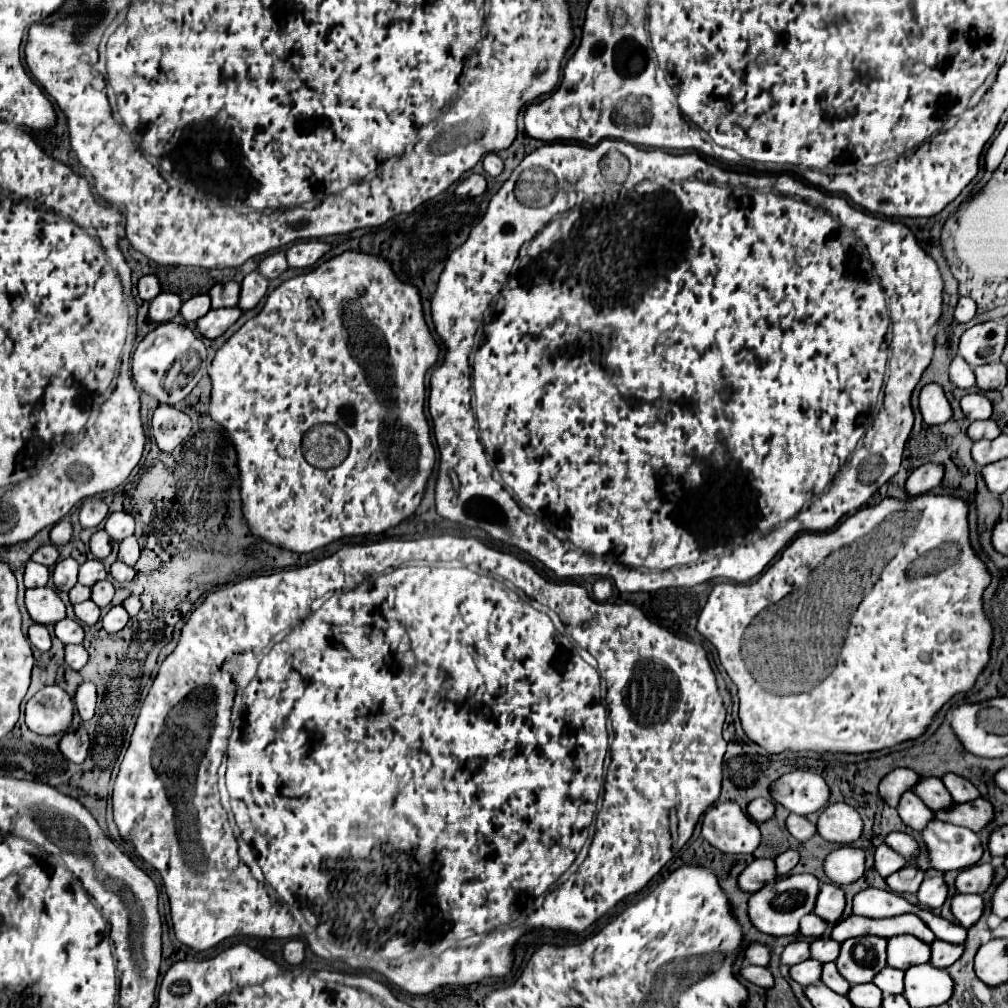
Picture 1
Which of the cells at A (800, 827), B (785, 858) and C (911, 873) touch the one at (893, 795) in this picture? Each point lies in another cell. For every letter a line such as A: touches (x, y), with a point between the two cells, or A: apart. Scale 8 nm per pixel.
A: apart
B: apart
C: apart

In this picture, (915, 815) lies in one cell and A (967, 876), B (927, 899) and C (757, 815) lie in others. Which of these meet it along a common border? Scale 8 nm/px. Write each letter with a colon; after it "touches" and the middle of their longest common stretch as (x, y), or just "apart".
A: apart
B: apart
C: apart

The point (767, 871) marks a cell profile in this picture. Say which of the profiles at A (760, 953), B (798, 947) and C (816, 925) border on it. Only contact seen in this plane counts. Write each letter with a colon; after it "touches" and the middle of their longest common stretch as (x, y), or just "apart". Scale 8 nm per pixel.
A: apart
B: apart
C: apart

